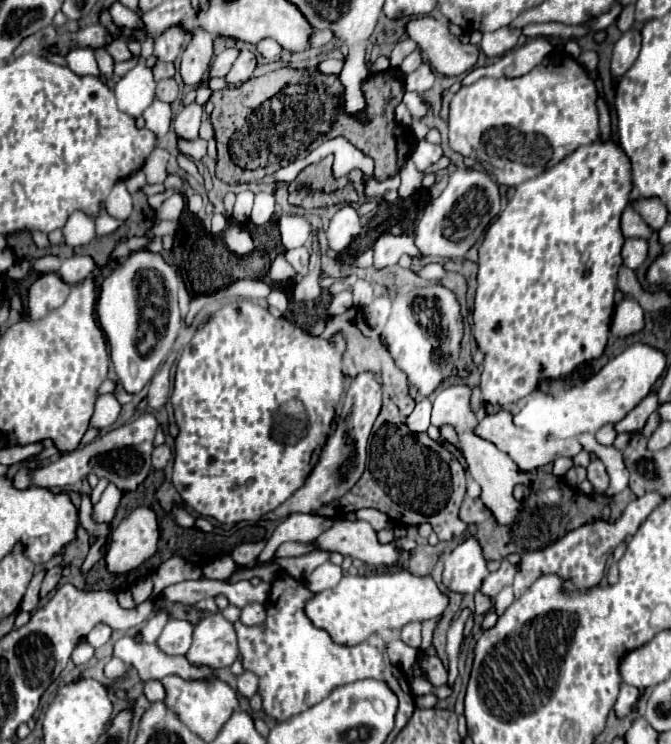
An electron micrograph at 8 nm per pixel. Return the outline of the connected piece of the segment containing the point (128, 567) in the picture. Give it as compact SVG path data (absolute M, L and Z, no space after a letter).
M147 506L133 510L115 532L111 532L105 554L107 570L111 574L127 574L141 562L149 560L157 550L159 528L155 512Z

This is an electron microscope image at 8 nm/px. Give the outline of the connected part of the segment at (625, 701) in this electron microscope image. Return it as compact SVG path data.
M623 684L621 692L617 696L617 702L615 702L615 714L617 714L617 718L625 718L633 710L637 698L639 698L639 688Z

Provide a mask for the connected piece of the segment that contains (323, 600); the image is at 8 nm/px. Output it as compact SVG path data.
M399 570L377 576L343 576L335 588L323 590L307 602L305 612L315 626L331 634L333 642L355 646L367 640L373 632L437 618L447 606L449 596L437 588L431 576L413 576L407 570Z

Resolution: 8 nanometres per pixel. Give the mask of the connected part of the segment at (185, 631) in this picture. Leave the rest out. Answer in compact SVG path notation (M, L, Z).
M171 618L161 636L157 638L157 646L161 652L169 654L169 656L185 656L189 652L189 646L191 646L191 640L193 640L193 624L189 620L177 620L177 618Z

